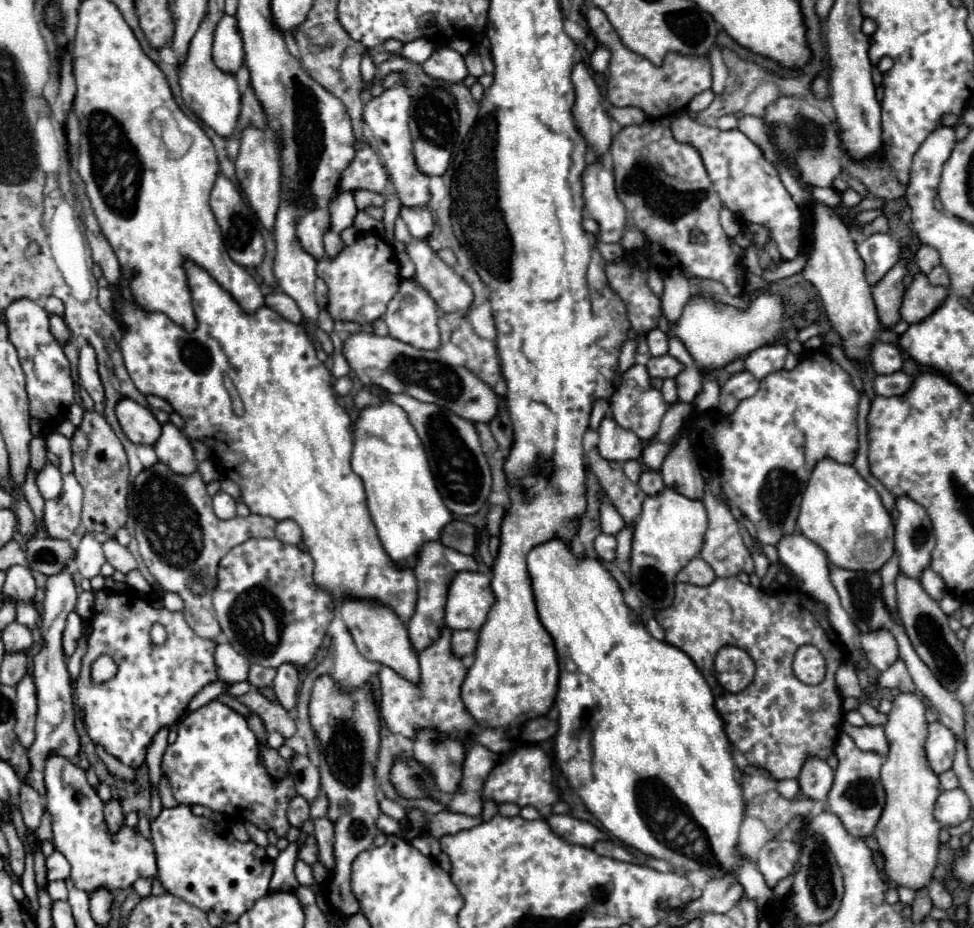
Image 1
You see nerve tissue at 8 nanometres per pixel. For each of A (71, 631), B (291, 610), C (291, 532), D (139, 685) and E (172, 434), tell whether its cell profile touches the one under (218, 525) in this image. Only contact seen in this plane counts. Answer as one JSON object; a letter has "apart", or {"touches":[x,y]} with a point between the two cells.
{"A":"apart","B":{"touches":[217,576]},"C":{"touches":[275,528]},"D":{"touches":[195,631]},"E":{"touches":[174,471]}}

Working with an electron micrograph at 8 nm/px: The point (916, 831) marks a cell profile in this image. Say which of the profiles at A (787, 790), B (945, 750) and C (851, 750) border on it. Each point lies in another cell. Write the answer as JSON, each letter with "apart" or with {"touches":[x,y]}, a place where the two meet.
{"A":"apart","B":{"touches":[925,752]},"C":{"touches":[885,796]}}

